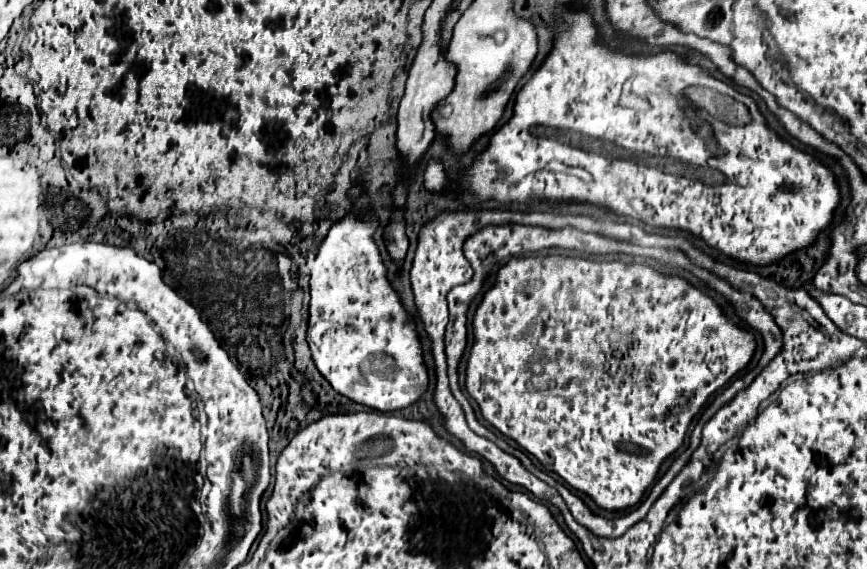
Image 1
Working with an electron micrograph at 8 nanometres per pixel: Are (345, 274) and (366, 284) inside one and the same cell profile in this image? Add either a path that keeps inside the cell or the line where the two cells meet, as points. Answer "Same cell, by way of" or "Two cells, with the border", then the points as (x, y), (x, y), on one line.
Same cell, by way of (343, 283), (359, 293)

